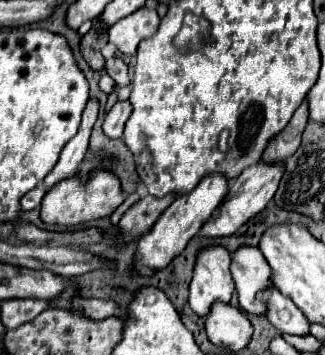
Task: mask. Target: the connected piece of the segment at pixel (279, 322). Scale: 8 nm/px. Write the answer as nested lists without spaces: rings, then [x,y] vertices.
[[[267,288],[267,292],[263,292],[263,302],[267,304],[265,316],[277,330],[299,336],[309,334],[309,320],[277,288]]]

